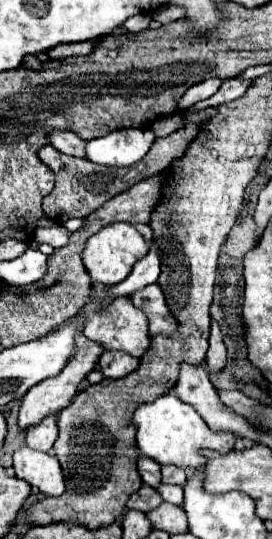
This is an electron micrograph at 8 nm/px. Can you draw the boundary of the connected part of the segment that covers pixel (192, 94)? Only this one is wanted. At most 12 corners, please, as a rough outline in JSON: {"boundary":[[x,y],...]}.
{"boundary":[[205,79],[181,95],[177,109],[185,111],[209,99],[221,87],[219,79]]}

